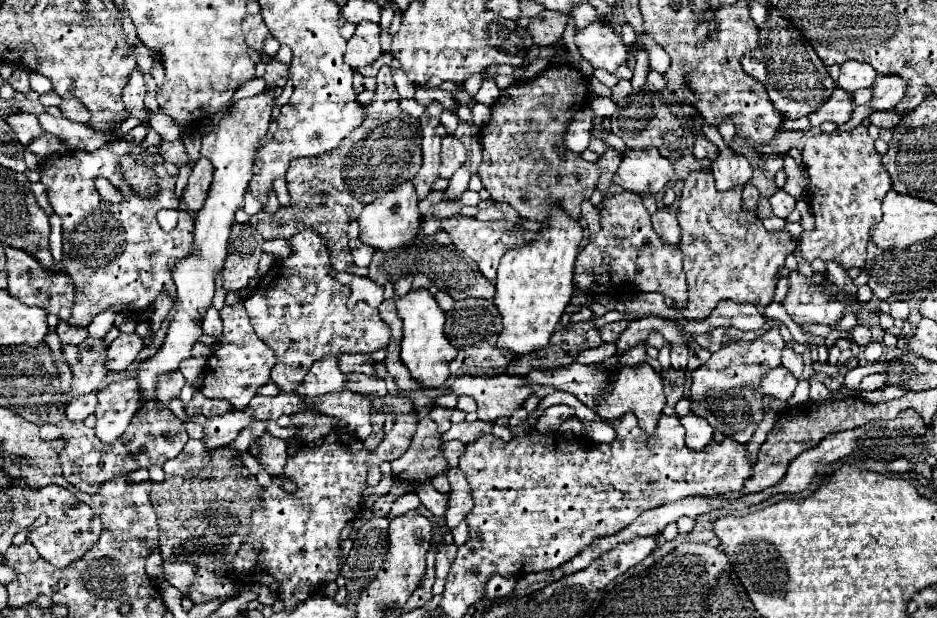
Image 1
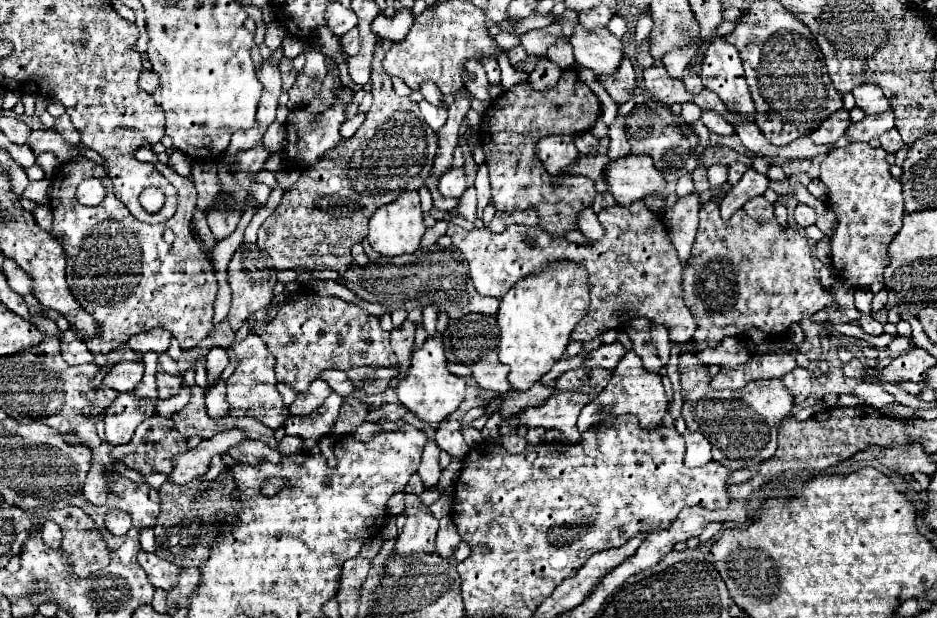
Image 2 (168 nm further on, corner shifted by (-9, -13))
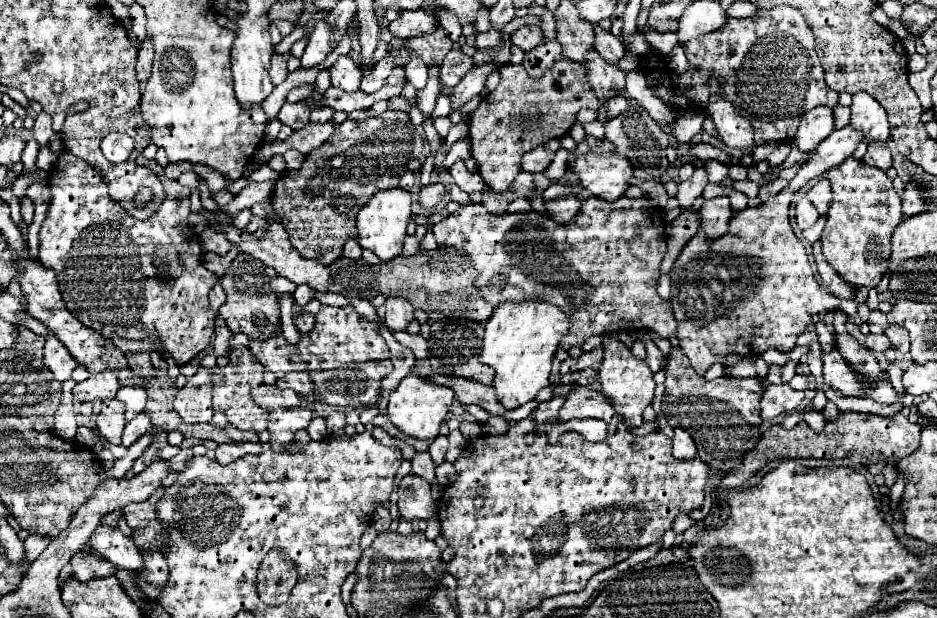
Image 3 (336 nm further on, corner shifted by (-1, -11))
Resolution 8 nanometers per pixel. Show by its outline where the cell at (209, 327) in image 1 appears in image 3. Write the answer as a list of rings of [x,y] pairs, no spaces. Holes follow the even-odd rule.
[[[200,366],[198,372],[188,378],[186,386],[180,388],[174,398],[174,410],[182,416],[184,422],[210,422],[212,420],[212,372],[210,368]]]

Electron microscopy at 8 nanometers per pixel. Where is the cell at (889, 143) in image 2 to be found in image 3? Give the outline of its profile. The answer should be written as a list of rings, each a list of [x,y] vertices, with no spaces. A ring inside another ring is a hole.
[[[870,142],[868,152],[862,160],[870,166],[878,166],[878,168],[886,170],[892,164],[892,154],[890,154],[890,148],[886,142]]]

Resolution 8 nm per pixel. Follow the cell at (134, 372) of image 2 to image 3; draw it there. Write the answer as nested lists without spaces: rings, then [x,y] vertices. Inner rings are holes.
[[[104,370],[98,374],[92,374],[88,380],[78,382],[74,388],[74,398],[78,398],[80,402],[86,400],[106,400],[106,398],[114,398],[116,392],[120,388],[118,376],[114,370]]]

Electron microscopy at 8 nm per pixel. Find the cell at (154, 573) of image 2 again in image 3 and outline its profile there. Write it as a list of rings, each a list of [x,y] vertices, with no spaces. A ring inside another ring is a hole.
[[[98,526],[90,538],[90,546],[102,558],[116,564],[118,568],[128,568],[128,570],[142,570],[144,568],[142,552],[136,548],[132,538],[124,536],[120,530]]]

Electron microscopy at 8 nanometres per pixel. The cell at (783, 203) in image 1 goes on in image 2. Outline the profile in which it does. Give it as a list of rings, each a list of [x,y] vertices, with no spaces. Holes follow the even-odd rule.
[[[798,204],[796,210],[794,210],[794,220],[796,220],[796,224],[800,228],[806,228],[806,226],[810,226],[810,224],[816,222],[816,212],[808,204]]]

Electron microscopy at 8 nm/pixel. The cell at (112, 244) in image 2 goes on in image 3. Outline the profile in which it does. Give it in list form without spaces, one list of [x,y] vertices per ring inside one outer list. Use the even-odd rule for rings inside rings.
[[[62,150],[60,158],[58,158],[58,164],[56,168],[48,174],[48,188],[52,192],[52,202],[48,206],[48,212],[46,212],[46,218],[40,226],[40,248],[38,248],[38,254],[40,254],[40,260],[42,264],[46,264],[48,268],[56,270],[56,278],[58,278],[58,286],[60,286],[60,294],[66,302],[66,308],[86,326],[94,328],[96,332],[100,332],[104,338],[114,338],[114,336],[120,336],[120,338],[132,338],[132,340],[140,340],[140,338],[146,338],[148,334],[152,334],[154,330],[160,332],[162,336],[162,342],[166,346],[166,352],[172,354],[172,358],[178,362],[178,364],[186,364],[190,362],[200,350],[208,348],[210,344],[210,338],[214,334],[214,318],[216,314],[212,312],[210,316],[210,306],[208,306],[208,292],[210,288],[216,284],[216,274],[210,272],[206,266],[202,266],[202,248],[200,248],[200,242],[198,242],[198,236],[192,234],[190,226],[188,226],[188,214],[190,214],[190,206],[188,206],[188,196],[190,196],[190,190],[186,186],[180,186],[176,182],[176,188],[174,188],[174,182],[162,178],[164,186],[166,186],[166,200],[164,204],[160,206],[158,214],[150,220],[134,220],[130,216],[126,216],[126,212],[108,196],[108,188],[106,188],[106,182],[102,180],[102,176],[98,176],[98,172],[94,172],[94,168],[90,168],[90,164],[86,164],[82,158],[76,158],[74,154]]]

